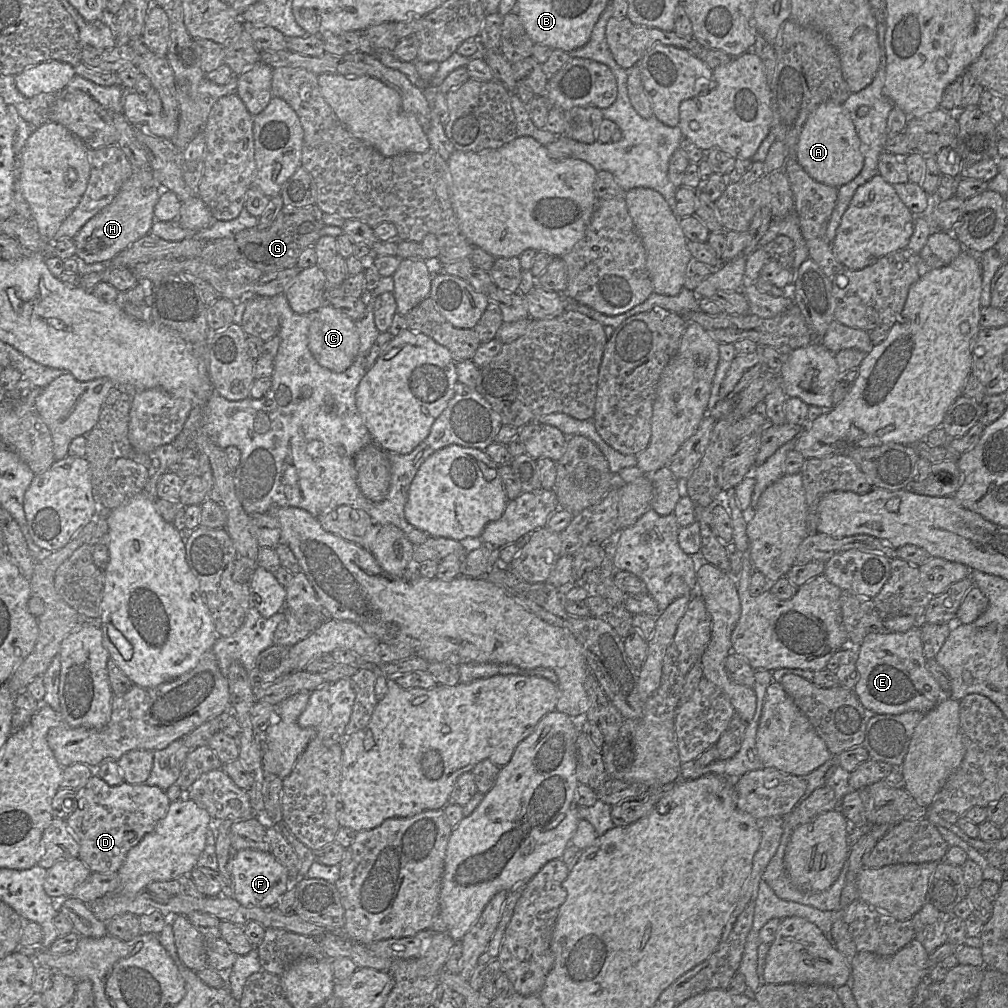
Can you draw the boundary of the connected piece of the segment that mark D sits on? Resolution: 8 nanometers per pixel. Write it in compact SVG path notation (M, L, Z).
M92 775L87 783L77 789L76 809L65 820L70 831L79 844L79 859L92 873L113 873L122 866L127 853L152 832L159 820L164 818L170 807L170 800L166 792L157 786L145 783L131 785L123 782L117 786L110 786L97 775Z

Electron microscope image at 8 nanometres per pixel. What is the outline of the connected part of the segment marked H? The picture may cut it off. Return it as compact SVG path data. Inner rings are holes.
M152 170L133 171L114 199L92 217L73 237L76 258L85 264L111 261L136 240L150 233L155 221L154 207L163 189L154 179Z

